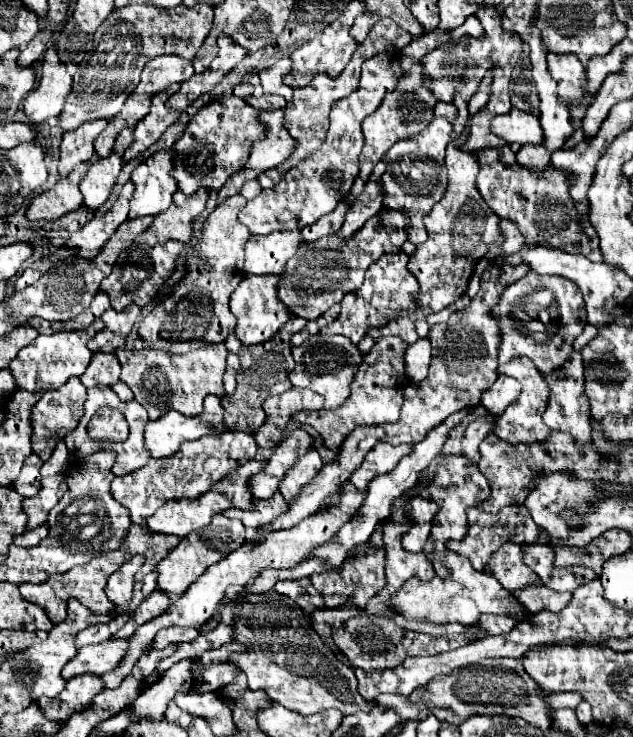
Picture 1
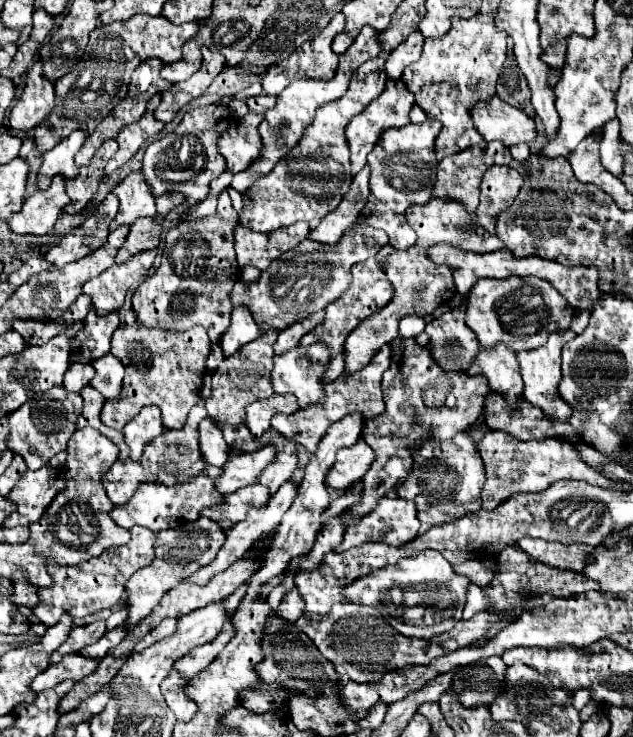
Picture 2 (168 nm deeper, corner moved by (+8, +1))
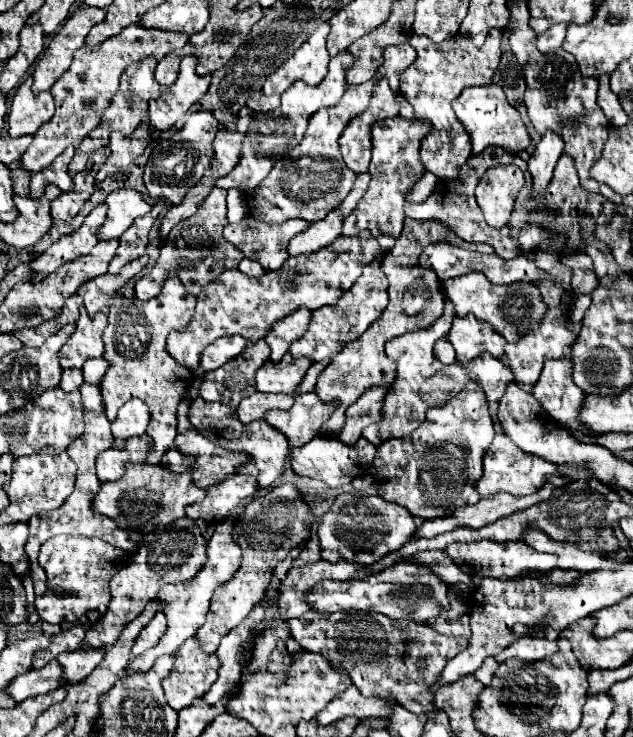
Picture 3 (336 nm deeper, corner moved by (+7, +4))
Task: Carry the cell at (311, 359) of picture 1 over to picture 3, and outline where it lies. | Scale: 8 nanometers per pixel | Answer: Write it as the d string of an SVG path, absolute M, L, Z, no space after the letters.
M286 354L280 362L266 362L256 372L256 388L268 394L290 394L296 396L296 390L312 366L310 358L294 358Z

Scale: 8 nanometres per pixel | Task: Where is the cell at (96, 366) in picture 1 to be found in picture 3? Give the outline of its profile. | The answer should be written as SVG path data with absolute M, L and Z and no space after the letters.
M68 368L68 370L64 370L62 380L60 380L60 388L62 388L64 392L74 392L74 390L78 390L82 384L84 384L82 370L78 370L78 368Z

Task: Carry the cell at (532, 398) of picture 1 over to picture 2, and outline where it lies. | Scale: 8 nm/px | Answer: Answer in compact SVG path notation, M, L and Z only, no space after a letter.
M497 343L491 349L479 347L477 357L467 367L467 375L485 375L491 389L505 395L505 399L515 405L521 397L521 373L513 351L505 343Z

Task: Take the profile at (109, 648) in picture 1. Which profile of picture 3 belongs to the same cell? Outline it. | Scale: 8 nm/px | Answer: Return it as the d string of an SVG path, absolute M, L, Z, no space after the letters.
M50 660L44 668L38 668L38 670L32 670L28 674L14 678L8 686L8 694L16 702L24 702L38 694L46 694L54 688L60 688L62 682L64 682L62 664L58 660Z

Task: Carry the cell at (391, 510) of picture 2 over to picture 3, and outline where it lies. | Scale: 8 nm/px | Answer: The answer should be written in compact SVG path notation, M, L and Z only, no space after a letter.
M340 494L332 508L324 514L318 528L322 558L328 562L350 560L360 564L372 564L388 552L400 550L416 534L414 516L400 504L386 502L376 494Z

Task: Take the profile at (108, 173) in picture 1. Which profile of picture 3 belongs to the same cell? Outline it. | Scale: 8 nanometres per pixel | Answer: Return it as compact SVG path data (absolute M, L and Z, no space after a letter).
M76 180L76 186L74 186L74 190L70 190L70 192L64 192L64 194L60 194L56 200L52 200L52 216L54 216L54 220L64 220L64 222L70 222L78 212L80 212L80 208L84 206L84 202L92 196L92 192L94 192L94 186L92 184L84 184L84 180L82 180L82 184L78 184L78 180Z

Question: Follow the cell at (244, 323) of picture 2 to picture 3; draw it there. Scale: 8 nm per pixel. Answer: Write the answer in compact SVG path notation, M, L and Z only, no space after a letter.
M226 336L222 340L216 340L214 344L210 344L210 348L206 348L206 352L202 352L202 368L206 372L220 368L222 364L226 364L228 360L236 358L244 348L246 348L246 340L242 336Z

